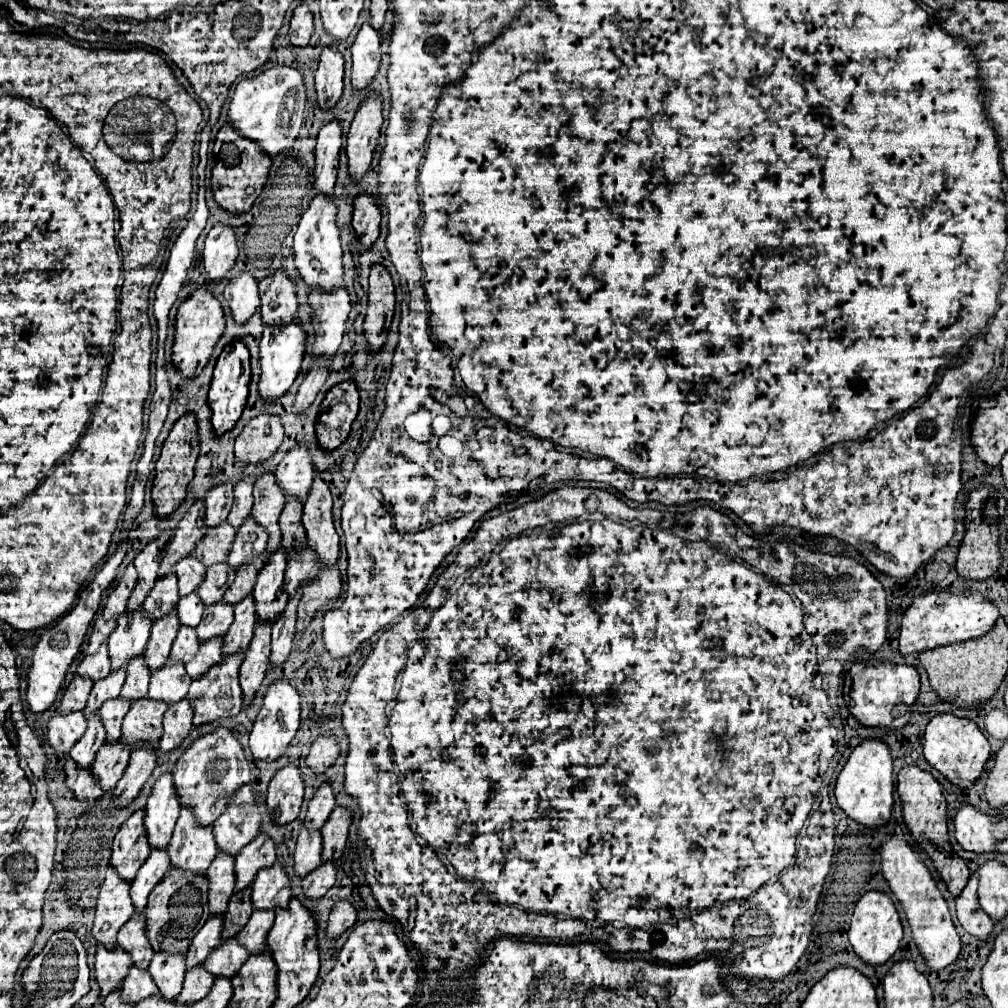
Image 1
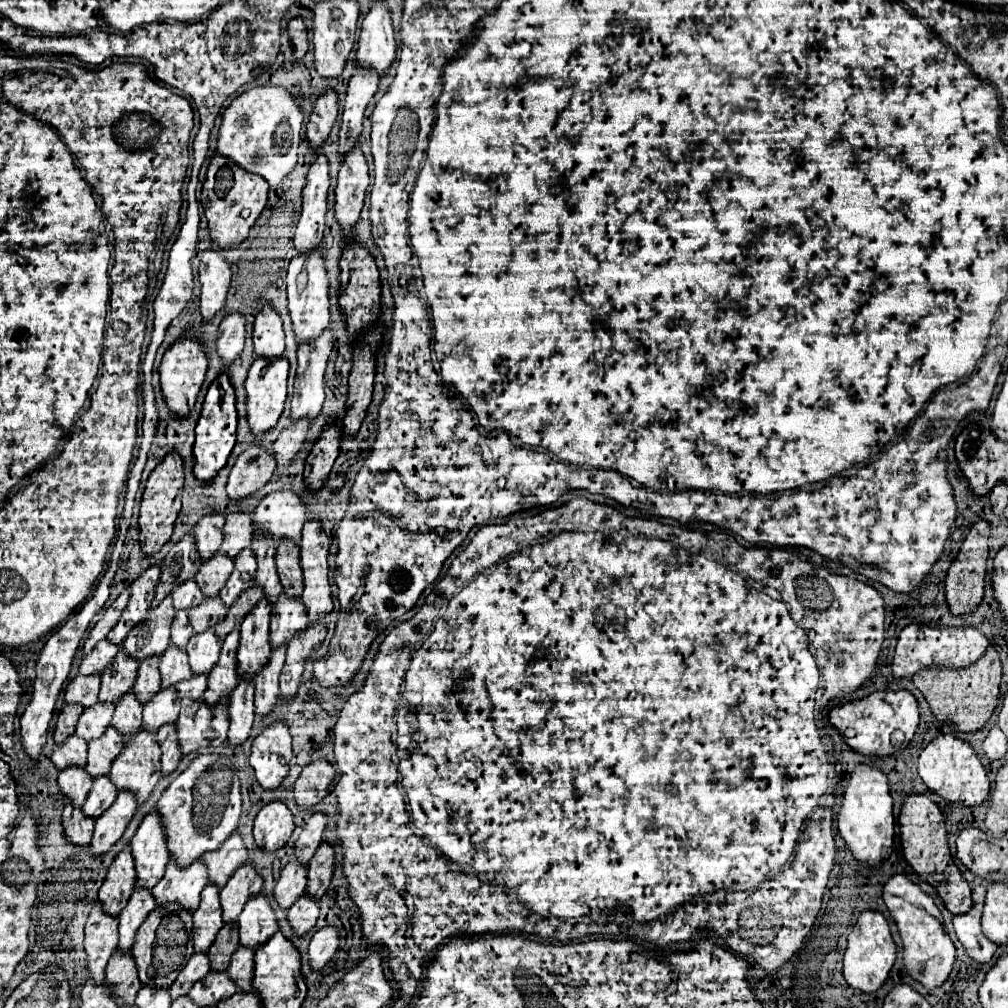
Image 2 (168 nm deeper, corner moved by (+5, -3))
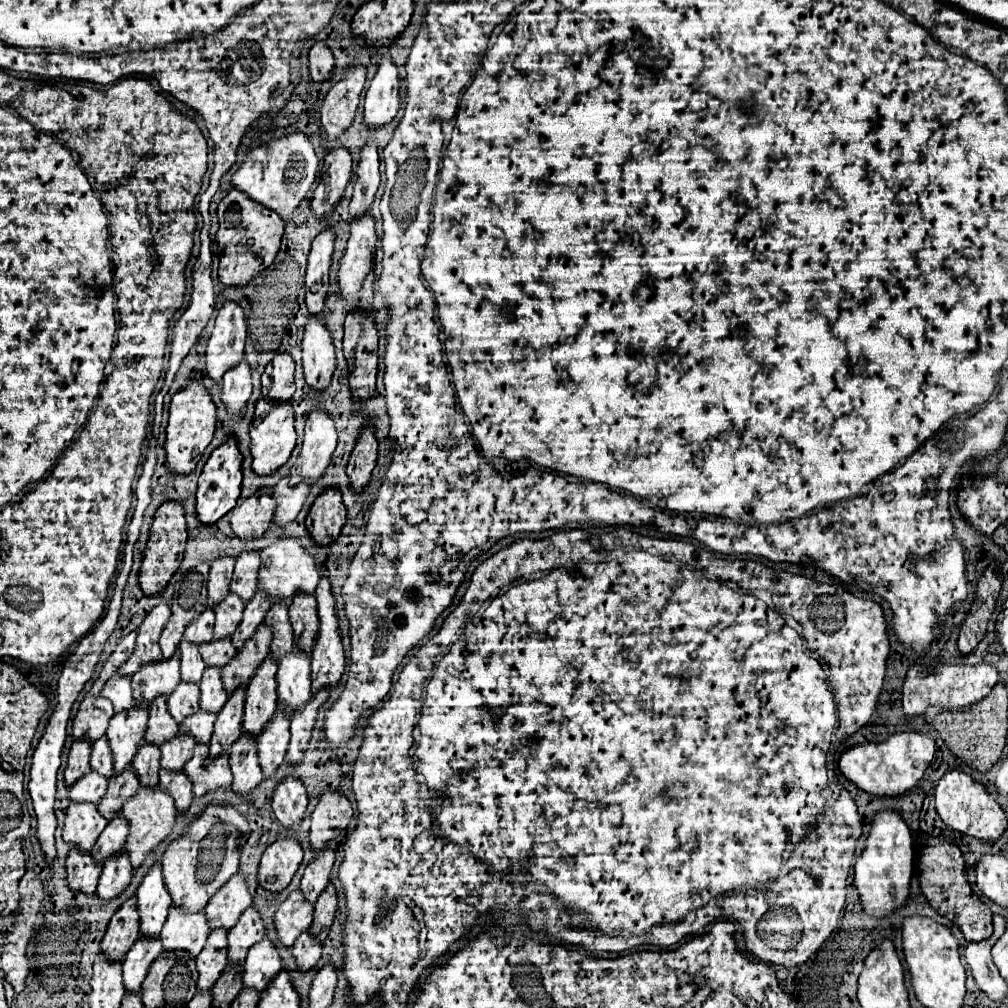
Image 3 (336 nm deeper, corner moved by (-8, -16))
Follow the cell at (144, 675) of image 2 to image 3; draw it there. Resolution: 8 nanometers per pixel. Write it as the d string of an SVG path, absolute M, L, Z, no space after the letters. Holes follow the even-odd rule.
M159 696L159 700L155 700L155 704L151 704L149 708L149 724L145 732L147 744L161 746L163 742L169 742L171 738L175 738L179 732L179 726L175 724L175 720L171 720L171 714L167 712L165 702L167 702L165 696Z

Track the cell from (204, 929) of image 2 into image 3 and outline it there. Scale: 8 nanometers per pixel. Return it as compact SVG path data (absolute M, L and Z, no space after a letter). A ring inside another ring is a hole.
M219 928L213 930L207 938L207 944L203 952L195 960L199 980L197 980L197 992L205 994L213 988L217 978L227 968L227 930Z

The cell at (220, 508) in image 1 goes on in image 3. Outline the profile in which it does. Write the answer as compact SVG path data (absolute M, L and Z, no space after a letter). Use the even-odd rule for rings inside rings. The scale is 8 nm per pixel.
M217 558L211 564L209 578L207 578L207 592L209 592L207 606L209 608L215 608L219 604L219 600L223 600L229 594L233 566L235 566L235 558Z

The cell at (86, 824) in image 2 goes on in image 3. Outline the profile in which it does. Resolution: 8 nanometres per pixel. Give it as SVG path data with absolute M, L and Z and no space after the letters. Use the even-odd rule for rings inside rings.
M71 850L65 868L67 868L67 882L73 892L83 892L87 896L95 894L101 868L99 864L95 864L95 860L91 860L91 856L83 856L81 852Z

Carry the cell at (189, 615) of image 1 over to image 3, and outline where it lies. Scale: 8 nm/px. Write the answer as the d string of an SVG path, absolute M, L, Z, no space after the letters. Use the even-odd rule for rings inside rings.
M183 640L183 644L179 646L179 660L181 660L183 682L201 682L205 664L199 656L199 650L191 648L191 644L187 644L187 640Z

